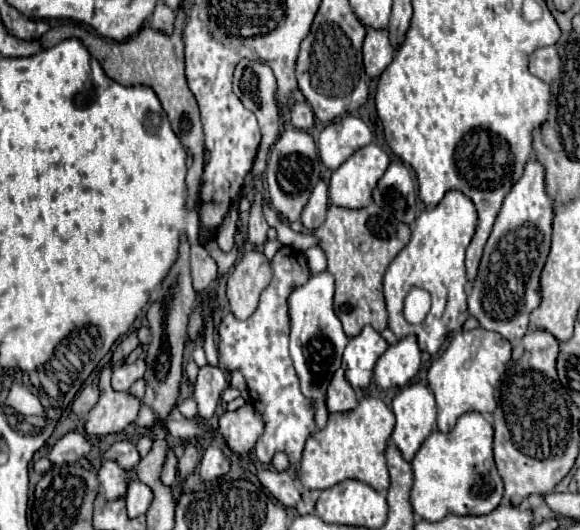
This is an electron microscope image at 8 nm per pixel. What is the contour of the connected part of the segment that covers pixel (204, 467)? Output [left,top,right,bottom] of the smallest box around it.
[200,445,230,481]

